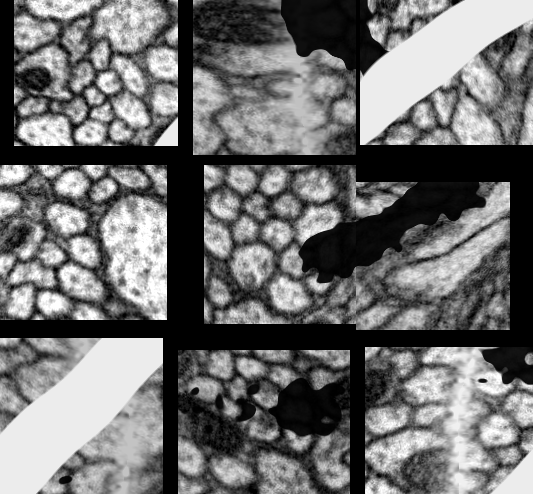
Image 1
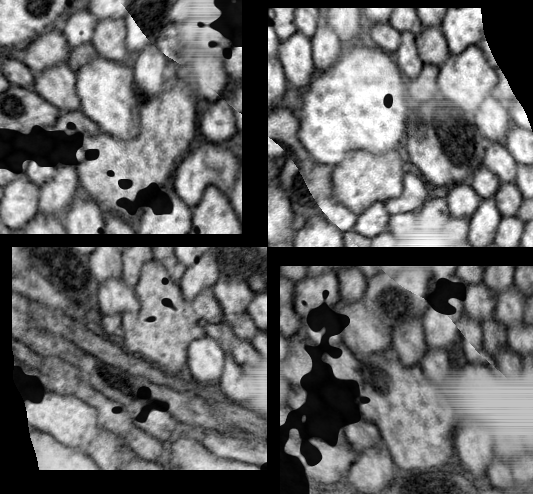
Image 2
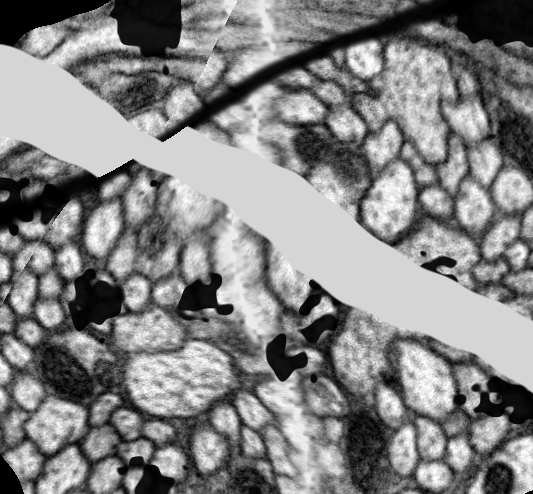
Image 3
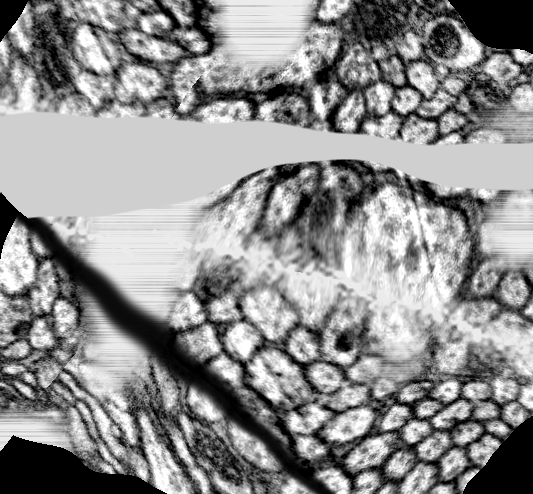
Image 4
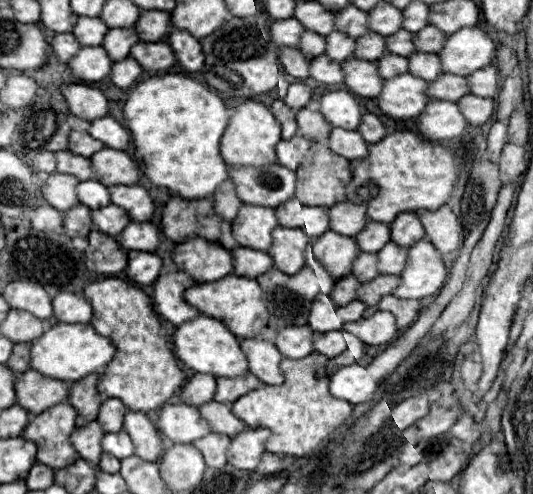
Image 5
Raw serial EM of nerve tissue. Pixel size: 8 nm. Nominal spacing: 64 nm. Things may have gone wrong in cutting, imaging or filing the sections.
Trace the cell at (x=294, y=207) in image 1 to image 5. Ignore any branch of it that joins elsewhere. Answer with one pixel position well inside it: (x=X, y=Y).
(x=428, y=40)

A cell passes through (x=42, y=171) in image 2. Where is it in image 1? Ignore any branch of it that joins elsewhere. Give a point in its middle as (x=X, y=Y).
(x=109, y=84)

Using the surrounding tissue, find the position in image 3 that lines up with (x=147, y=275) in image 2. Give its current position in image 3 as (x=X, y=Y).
(x=438, y=144)

